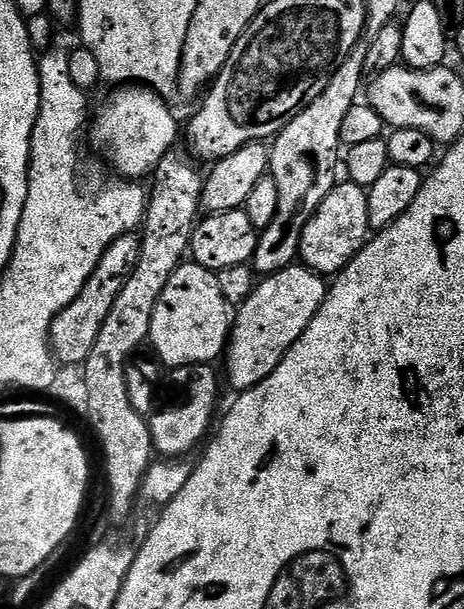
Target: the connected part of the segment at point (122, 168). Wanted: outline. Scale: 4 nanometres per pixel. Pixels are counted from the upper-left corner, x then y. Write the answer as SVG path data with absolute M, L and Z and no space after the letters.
M129 83L123 87L111 90L108 102L100 109L100 114L95 114L90 125L92 145L117 169L119 176L124 179L144 179L155 174L158 163L168 153L173 152L176 141L176 117L168 110L168 105L163 96L155 89L139 83Z

